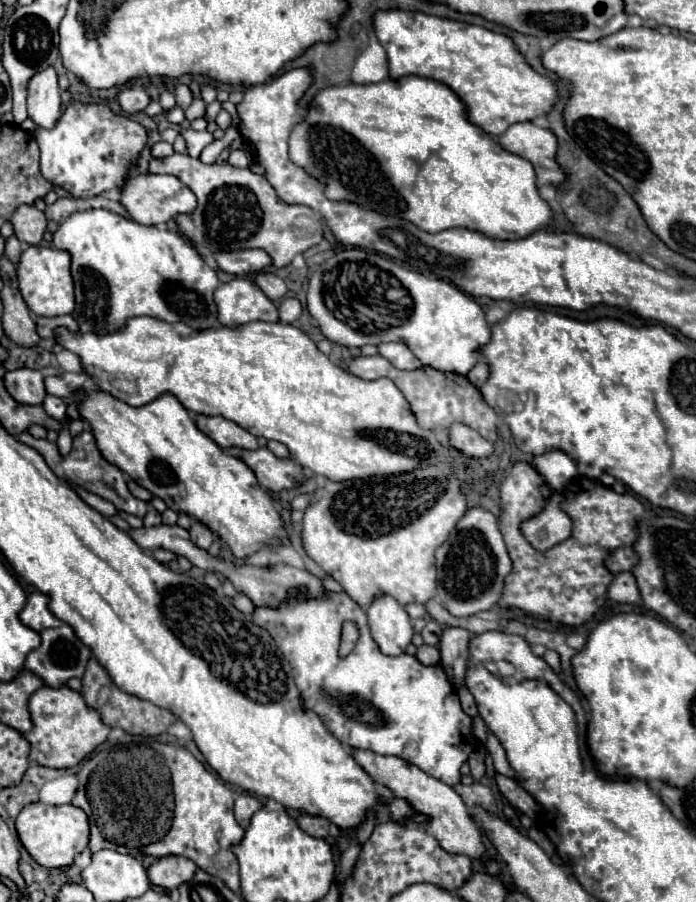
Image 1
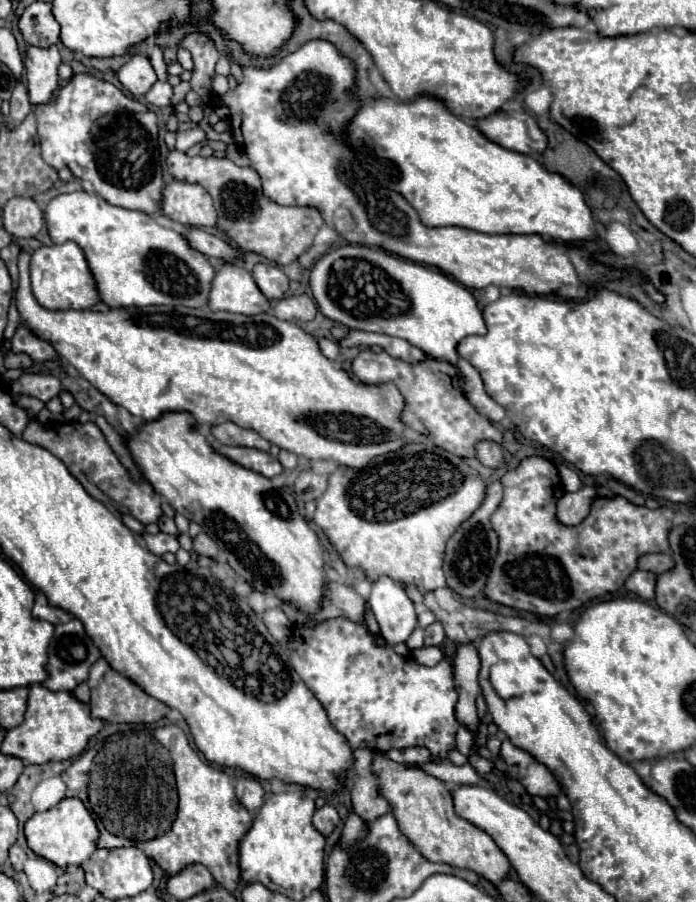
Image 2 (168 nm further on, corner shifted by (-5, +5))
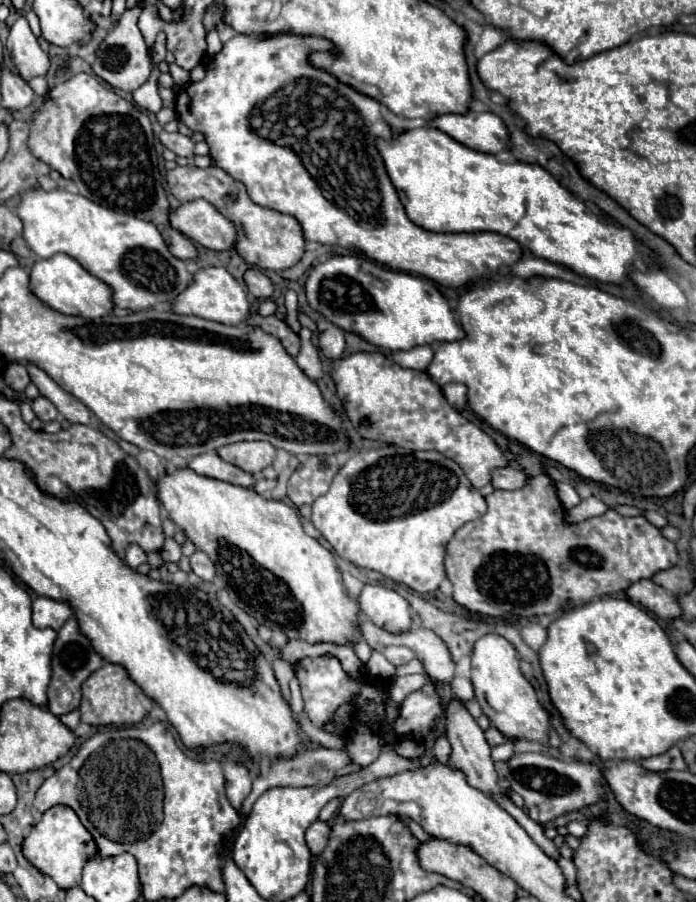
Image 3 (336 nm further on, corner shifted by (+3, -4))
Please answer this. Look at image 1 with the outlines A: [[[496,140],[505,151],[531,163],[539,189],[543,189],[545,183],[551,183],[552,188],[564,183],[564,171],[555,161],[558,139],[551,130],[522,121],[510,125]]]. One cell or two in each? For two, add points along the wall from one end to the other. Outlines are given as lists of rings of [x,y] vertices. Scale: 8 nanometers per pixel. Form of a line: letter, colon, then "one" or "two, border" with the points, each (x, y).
A: one

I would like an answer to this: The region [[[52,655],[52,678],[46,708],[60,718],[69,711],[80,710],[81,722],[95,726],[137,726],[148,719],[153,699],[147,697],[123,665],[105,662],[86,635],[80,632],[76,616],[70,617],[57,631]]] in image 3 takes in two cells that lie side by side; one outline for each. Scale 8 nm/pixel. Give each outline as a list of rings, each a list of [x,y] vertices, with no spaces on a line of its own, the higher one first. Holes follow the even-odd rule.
[[[76,616],[70,617],[63,627],[57,631],[58,636],[54,642],[52,655],[52,678],[48,688],[48,703],[46,708],[52,715],[60,718],[69,711],[79,709],[83,687],[86,678],[104,666],[104,658],[95,651],[95,647],[86,635],[80,632],[80,626]]]
[[[104,662],[104,666],[94,671],[81,687],[82,700],[79,707],[81,722],[95,726],[137,726],[148,719],[153,699],[147,697],[142,688],[135,683],[123,665]]]

